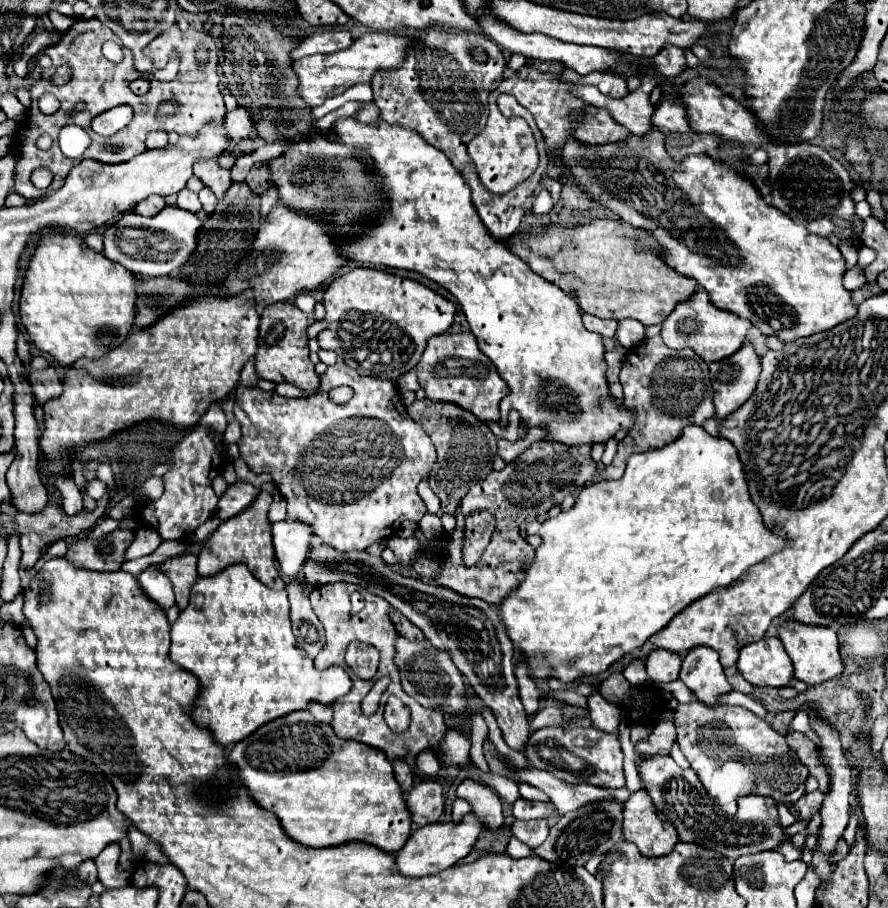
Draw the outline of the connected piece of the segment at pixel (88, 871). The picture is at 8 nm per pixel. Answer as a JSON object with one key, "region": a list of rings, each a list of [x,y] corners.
{"region":[[[85,860],[81,866],[79,866],[79,874],[89,880],[89,884],[93,884],[97,880],[97,866],[95,866],[95,860]]]}

